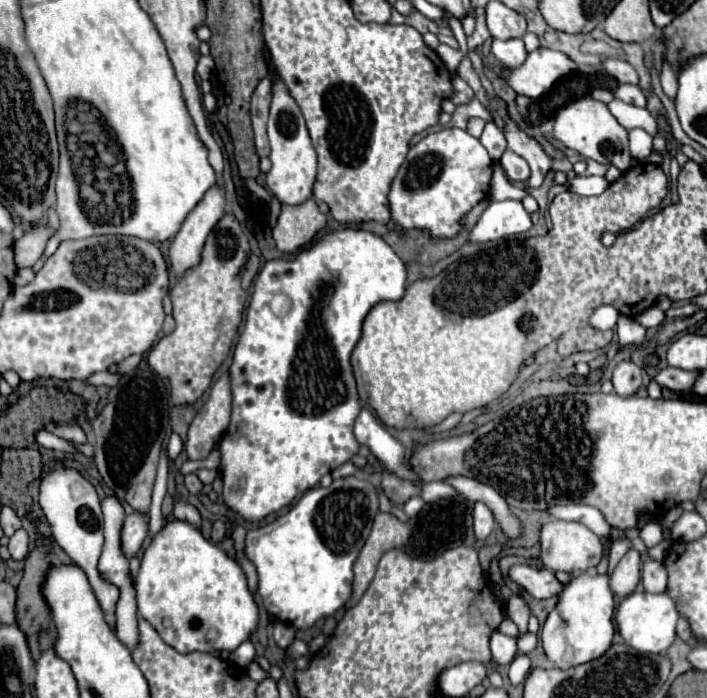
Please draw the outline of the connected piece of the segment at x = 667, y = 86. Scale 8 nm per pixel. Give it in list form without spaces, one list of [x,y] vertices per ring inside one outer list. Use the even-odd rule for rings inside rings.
[[[663,61],[663,69],[661,69],[661,87],[669,99],[675,99],[675,87],[677,87],[675,71],[671,69],[671,65],[667,61]]]

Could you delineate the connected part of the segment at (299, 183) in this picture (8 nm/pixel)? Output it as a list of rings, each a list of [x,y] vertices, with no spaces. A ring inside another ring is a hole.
[[[279,77],[273,79],[273,97],[271,97],[271,115],[267,123],[267,133],[269,133],[269,145],[271,145],[269,159],[273,163],[271,171],[267,173],[267,187],[281,203],[289,203],[289,205],[305,203],[313,195],[311,191],[313,191],[315,171],[317,171],[317,153],[311,143],[299,105],[289,95],[287,85]]]

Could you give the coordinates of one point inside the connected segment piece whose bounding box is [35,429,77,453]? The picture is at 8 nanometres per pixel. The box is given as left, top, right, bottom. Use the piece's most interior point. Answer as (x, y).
(43, 437)

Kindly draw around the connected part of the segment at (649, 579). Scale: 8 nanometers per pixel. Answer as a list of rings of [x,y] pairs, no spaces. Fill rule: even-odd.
[[[627,529],[625,535],[631,539],[633,547],[639,547],[639,553],[643,557],[643,587],[647,593],[665,593],[667,589],[667,571],[663,567],[663,563],[653,561],[647,553],[645,543],[639,539],[637,529]]]

